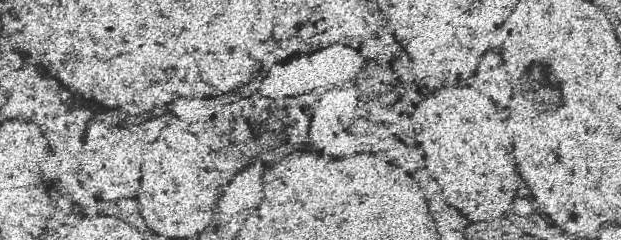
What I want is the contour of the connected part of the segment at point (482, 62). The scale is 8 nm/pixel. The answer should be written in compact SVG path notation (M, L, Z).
M486 51L478 55L478 65L474 73L474 87L492 99L500 109L510 107L510 89L508 89L508 75L504 69L504 61L500 55Z

